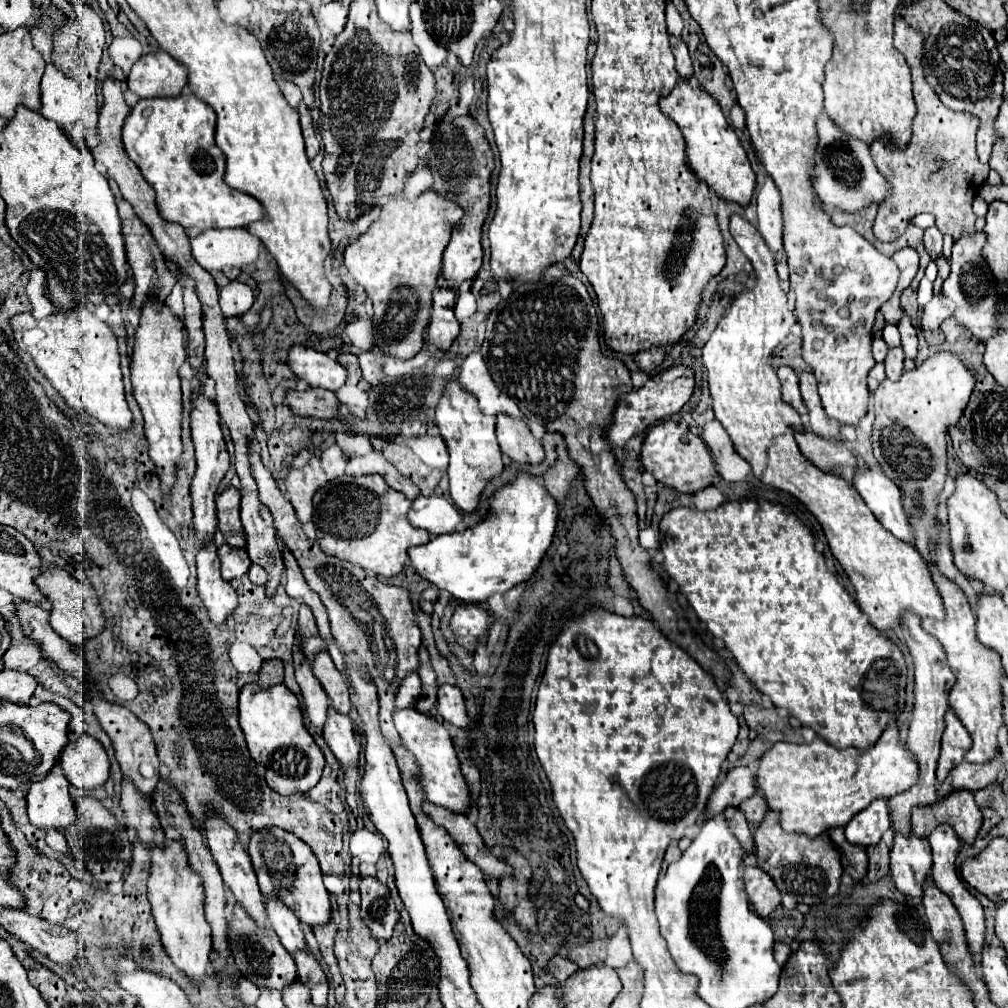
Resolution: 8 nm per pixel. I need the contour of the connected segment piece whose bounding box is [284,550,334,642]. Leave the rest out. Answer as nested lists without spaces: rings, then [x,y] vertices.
[[[284,550],[284,564],[286,564],[286,578],[288,578],[288,582],[286,582],[284,588],[286,588],[288,596],[294,598],[294,600],[298,600],[298,602],[304,602],[304,604],[308,604],[308,606],[312,608],[312,612],[314,612],[314,616],[316,616],[316,622],[318,622],[318,628],[320,628],[320,636],[322,636],[326,642],[332,642],[334,636],[332,636],[332,632],[330,632],[328,612],[326,612],[326,608],[324,608],[320,596],[306,584],[304,576],[302,576],[302,572],[300,572],[300,568],[298,568],[296,558],[294,558],[288,550]]]

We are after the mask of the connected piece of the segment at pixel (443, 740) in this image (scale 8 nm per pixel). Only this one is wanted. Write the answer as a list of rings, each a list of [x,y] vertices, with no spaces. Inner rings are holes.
[[[408,674],[408,678],[404,678],[404,682],[396,694],[396,708],[398,710],[394,712],[394,724],[396,724],[396,730],[402,738],[402,744],[420,762],[420,772],[422,772],[420,784],[424,786],[426,798],[432,804],[442,806],[454,814],[468,814],[474,804],[472,804],[472,798],[468,792],[466,778],[460,770],[460,762],[458,762],[454,746],[452,746],[452,738],[440,722],[414,710],[414,704],[418,698],[420,698],[420,678],[418,678],[418,674]],[[402,708],[408,708],[408,710],[402,710]]]

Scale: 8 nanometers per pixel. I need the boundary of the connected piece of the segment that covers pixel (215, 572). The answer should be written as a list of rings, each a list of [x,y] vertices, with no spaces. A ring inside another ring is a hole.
[[[214,538],[208,542],[208,546],[200,548],[196,554],[196,564],[198,564],[198,592],[202,602],[208,606],[210,618],[216,624],[222,624],[228,614],[234,612],[236,608],[236,592],[220,576],[220,560],[216,554],[218,546]]]

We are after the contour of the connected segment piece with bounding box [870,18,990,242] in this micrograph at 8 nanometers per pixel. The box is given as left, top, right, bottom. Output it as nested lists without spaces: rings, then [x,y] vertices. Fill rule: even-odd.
[[[896,18],[894,26],[894,46],[912,70],[918,114],[914,118],[914,134],[906,150],[888,150],[882,142],[874,142],[870,146],[878,172],[890,184],[890,192],[878,208],[874,234],[878,240],[892,242],[906,230],[912,214],[930,212],[936,216],[936,228],[942,234],[950,234],[956,242],[964,232],[974,234],[976,216],[972,212],[972,200],[986,184],[990,172],[990,166],[982,164],[976,156],[976,132],[980,120],[974,114],[950,110],[940,102],[922,72],[922,34],[910,28],[904,18]],[[894,208],[896,212],[892,212]]]

